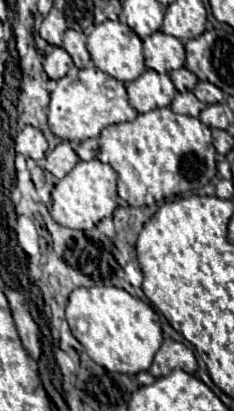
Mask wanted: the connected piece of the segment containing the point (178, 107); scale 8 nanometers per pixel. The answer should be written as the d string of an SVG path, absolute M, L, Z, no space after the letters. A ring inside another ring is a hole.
M180 93L180 95L176 95L176 99L174 99L172 105L170 105L170 109L172 109L174 113L182 113L182 115L190 115L190 117L198 117L204 107L206 107L206 105L200 103L200 101L194 97L194 93Z

